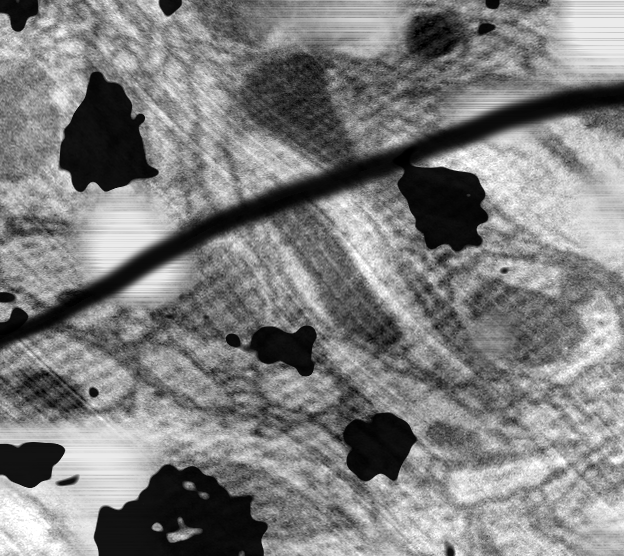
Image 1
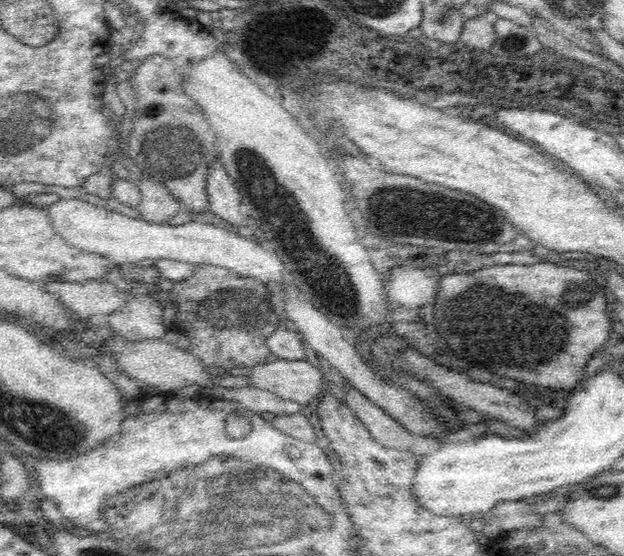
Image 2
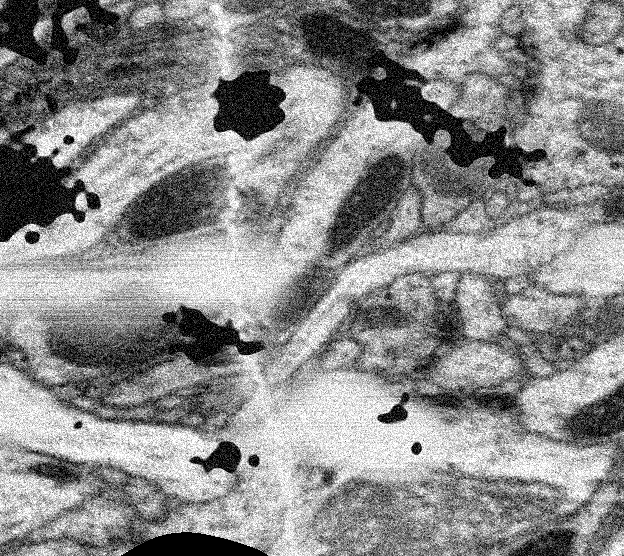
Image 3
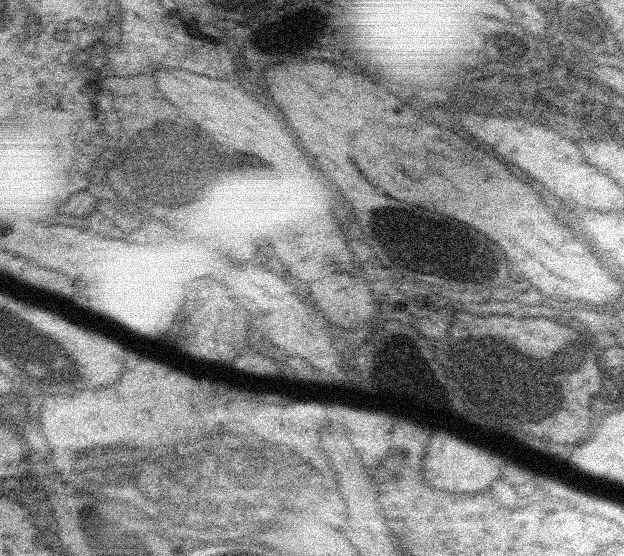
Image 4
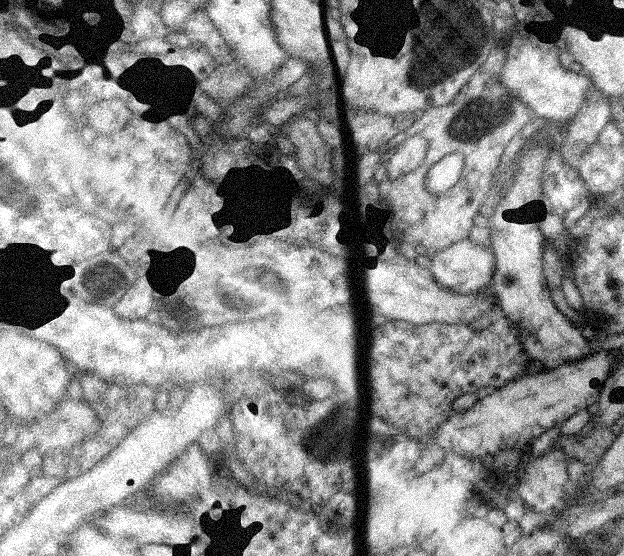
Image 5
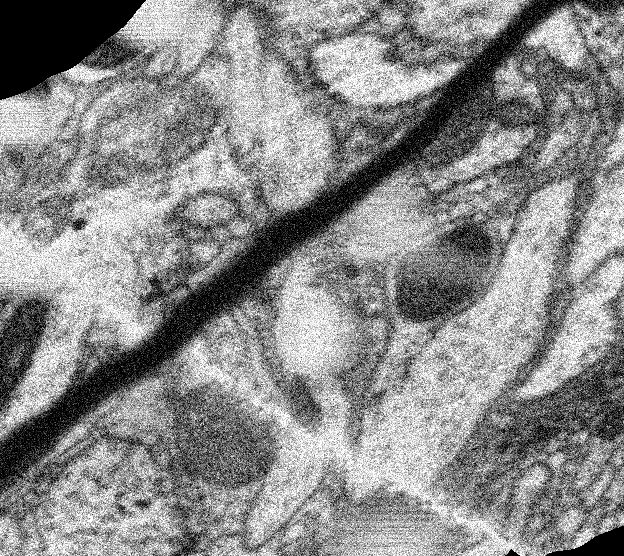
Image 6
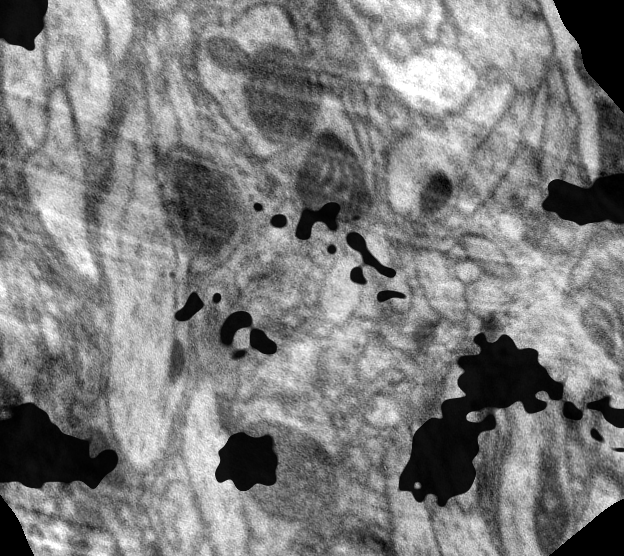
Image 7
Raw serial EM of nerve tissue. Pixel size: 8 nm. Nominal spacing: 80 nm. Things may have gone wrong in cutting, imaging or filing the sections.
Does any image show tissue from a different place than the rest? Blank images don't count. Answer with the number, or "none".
5

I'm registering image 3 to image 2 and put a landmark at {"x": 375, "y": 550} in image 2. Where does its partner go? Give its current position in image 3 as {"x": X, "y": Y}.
{"x": 264, "y": 534}

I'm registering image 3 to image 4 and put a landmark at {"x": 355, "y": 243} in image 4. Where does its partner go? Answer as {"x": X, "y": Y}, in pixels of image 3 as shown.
{"x": 281, "y": 221}

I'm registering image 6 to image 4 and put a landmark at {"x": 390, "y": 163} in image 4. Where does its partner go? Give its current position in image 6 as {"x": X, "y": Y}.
{"x": 443, "y": 366}

